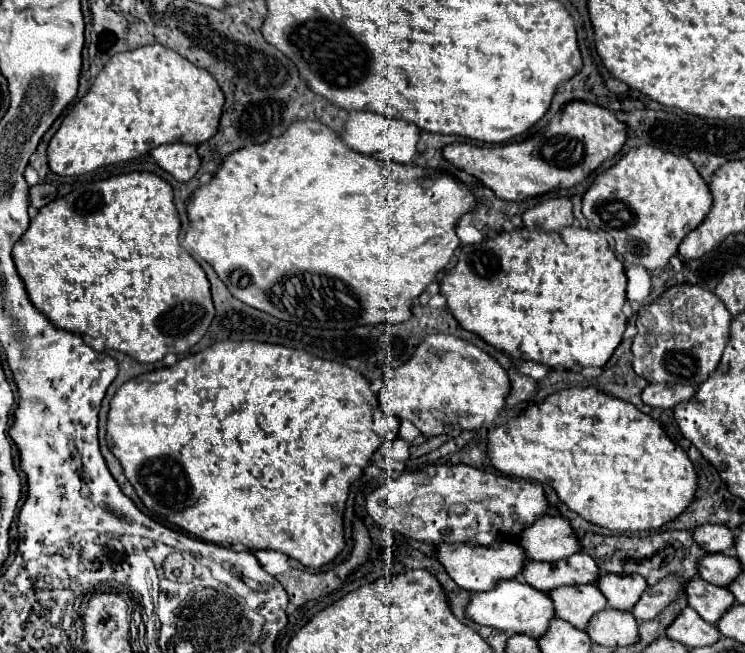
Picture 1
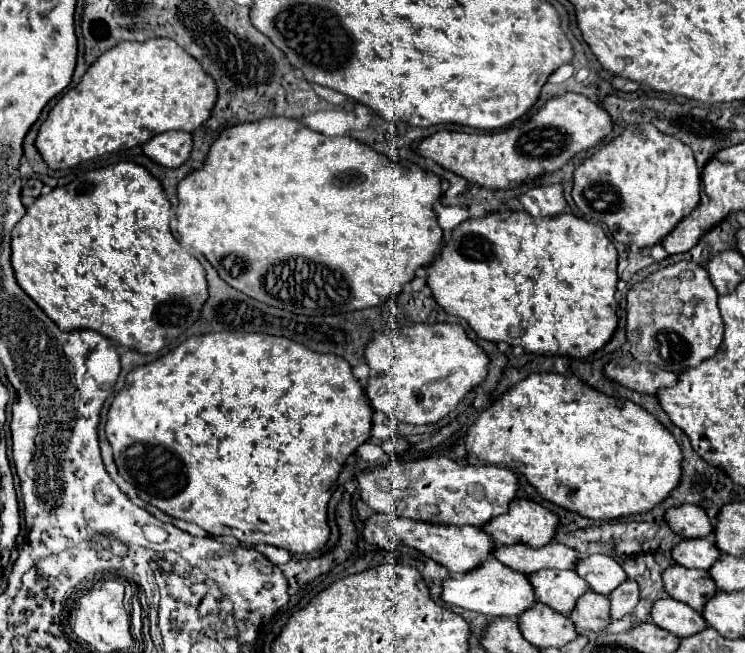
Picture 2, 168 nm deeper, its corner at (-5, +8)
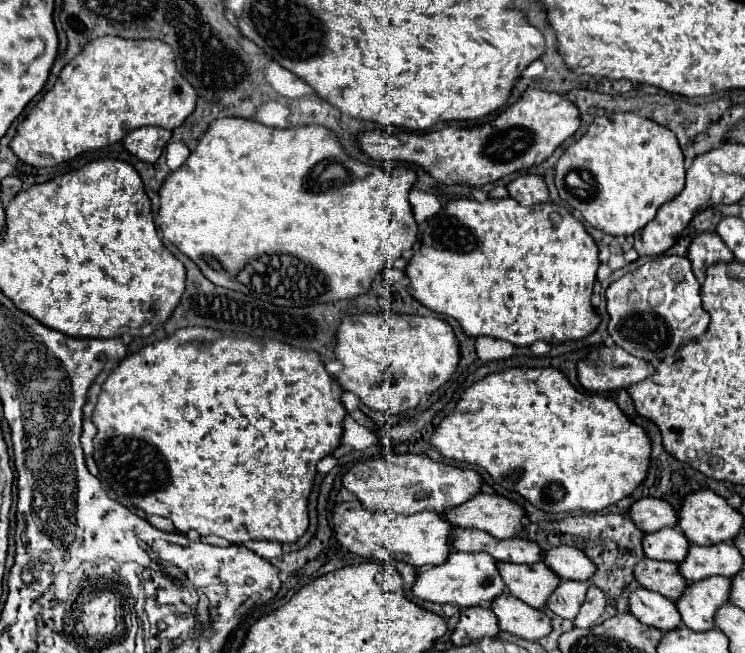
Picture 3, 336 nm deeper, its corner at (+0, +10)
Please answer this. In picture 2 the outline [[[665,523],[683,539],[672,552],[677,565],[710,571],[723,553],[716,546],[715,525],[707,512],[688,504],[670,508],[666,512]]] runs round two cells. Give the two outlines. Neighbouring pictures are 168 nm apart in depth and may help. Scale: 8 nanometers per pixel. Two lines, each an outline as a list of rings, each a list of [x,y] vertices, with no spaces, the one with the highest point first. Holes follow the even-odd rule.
[[[682,505],[666,512],[665,523],[677,532],[682,539],[704,538],[713,535],[715,525],[707,512],[696,505]]]
[[[713,535],[683,539],[672,552],[677,565],[701,571],[710,571],[721,554],[723,553],[716,546]]]

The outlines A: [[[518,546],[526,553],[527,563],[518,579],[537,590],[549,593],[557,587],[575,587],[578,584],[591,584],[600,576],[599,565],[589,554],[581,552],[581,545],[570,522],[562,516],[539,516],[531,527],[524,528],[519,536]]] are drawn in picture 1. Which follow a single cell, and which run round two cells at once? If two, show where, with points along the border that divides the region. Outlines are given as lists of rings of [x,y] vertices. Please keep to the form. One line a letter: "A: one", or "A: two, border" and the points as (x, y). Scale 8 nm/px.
A: two, border (580, 552), (578, 551), (573, 555), (555, 561), (528, 560)

